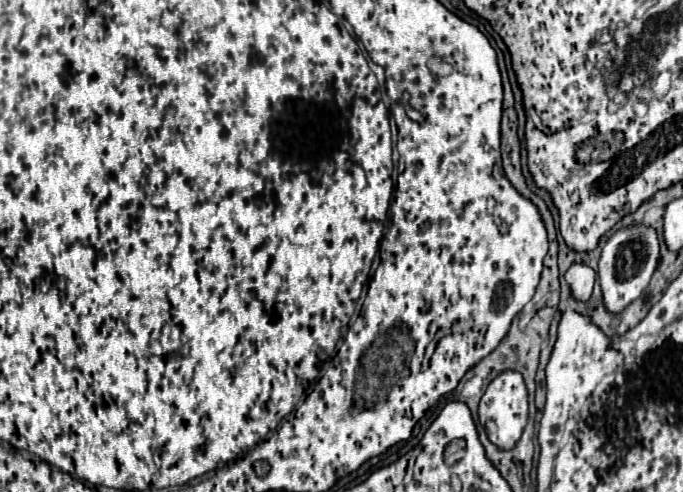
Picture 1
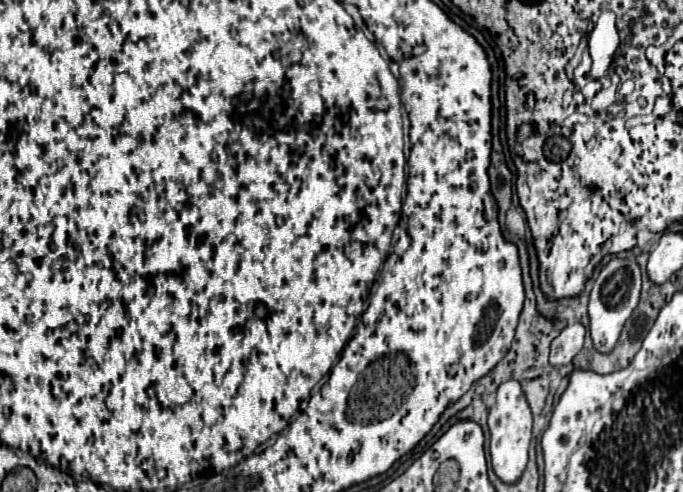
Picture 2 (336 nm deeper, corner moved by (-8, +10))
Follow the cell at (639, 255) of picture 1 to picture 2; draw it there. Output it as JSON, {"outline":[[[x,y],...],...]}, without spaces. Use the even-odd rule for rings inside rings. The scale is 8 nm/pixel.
{"outline":[[[612,258],[602,272],[598,274],[594,288],[590,292],[590,302],[588,302],[588,318],[590,318],[590,338],[600,354],[610,354],[620,338],[624,322],[630,318],[632,310],[638,304],[640,296],[640,268],[632,260],[622,260],[622,258]]]}

